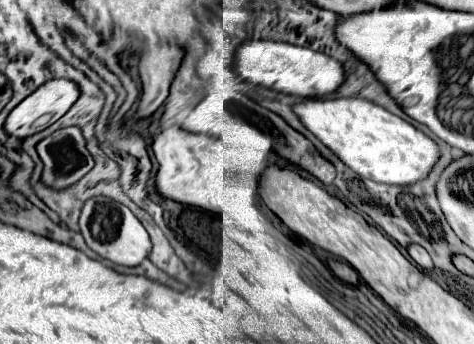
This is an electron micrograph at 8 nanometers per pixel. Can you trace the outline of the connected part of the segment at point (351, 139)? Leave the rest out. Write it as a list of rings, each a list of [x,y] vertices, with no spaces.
[[[309,98],[309,100],[297,102],[293,106],[293,112],[301,120],[301,124],[321,144],[325,144],[347,168],[351,168],[355,174],[359,174],[363,178],[369,178],[373,182],[397,184],[397,186],[419,182],[419,180],[423,180],[429,174],[429,170],[433,168],[433,164],[439,158],[437,144],[431,138],[427,138],[423,132],[413,128],[403,118],[399,118],[399,116],[387,112],[385,108],[375,106],[373,102],[363,100],[363,98],[325,98],[325,100],[323,98]]]

